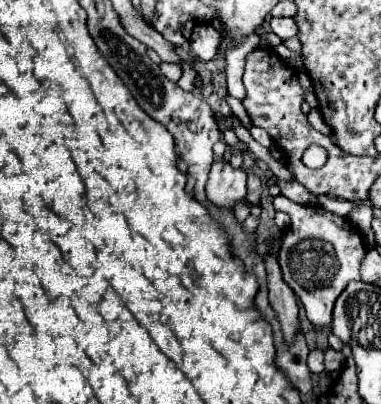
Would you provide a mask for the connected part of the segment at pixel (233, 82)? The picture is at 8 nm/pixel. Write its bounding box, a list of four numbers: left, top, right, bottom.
[226,33,260,99]

